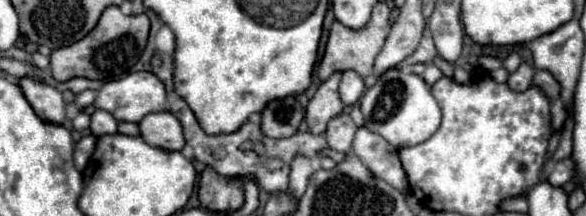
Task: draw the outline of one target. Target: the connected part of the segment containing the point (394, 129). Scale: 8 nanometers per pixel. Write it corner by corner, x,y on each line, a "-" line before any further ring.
390,69
374,85
370,85
360,99
360,109
366,121
364,127
382,135
396,149
420,145
430,139
438,131
442,119
430,85
420,75
404,69

